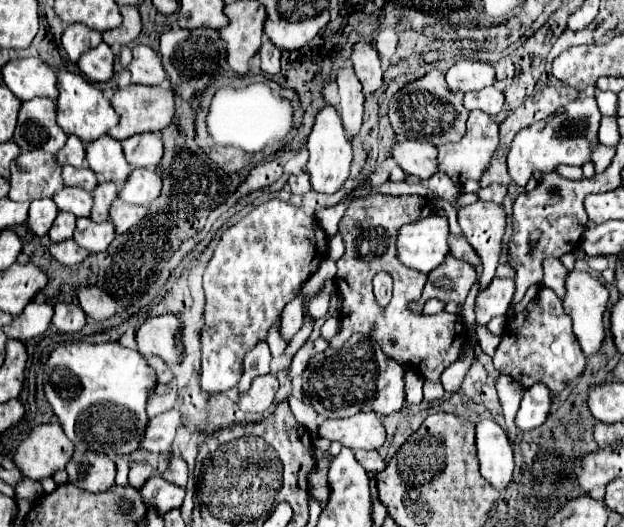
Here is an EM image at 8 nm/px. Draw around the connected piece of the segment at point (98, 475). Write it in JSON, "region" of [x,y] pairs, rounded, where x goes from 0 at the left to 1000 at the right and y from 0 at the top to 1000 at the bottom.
{"region":[[[122,852],[115,875],[106,882],[109,913],[128,928],[138,928],[144,935],[163,935],[179,924],[186,905],[183,875],[163,860],[154,856],[131,856]]]}

